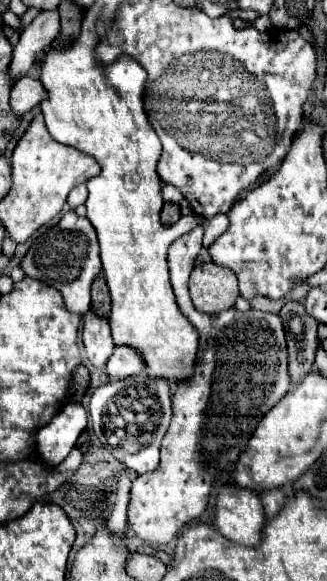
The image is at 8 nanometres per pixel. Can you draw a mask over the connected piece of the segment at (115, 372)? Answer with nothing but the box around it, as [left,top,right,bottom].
[106,345,146,381]

